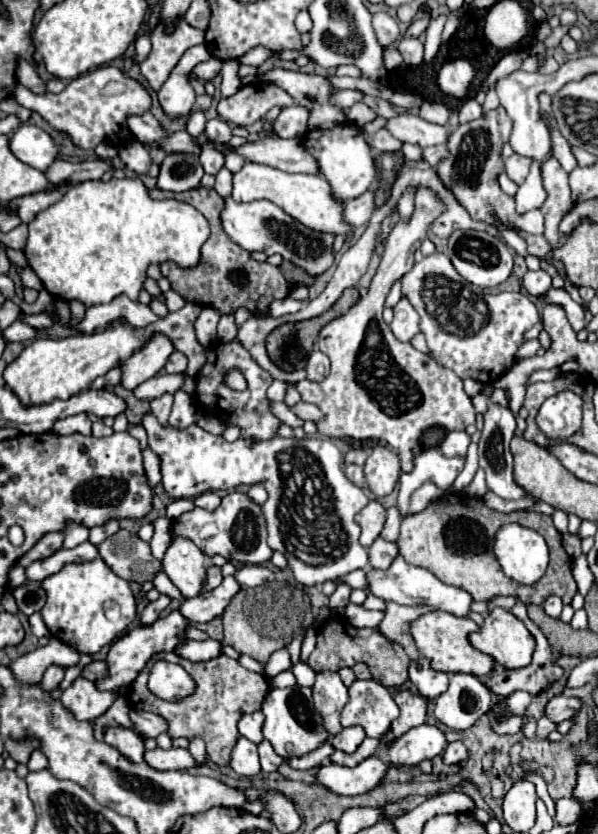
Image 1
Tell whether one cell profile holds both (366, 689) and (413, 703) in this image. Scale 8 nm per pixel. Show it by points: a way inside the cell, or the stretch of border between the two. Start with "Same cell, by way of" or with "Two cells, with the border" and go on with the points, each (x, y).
Two cells, with the border (380, 740), (383, 738), (383, 735), (387, 734), (387, 731), (390, 731), (392, 722), (400, 715), (393, 694)

